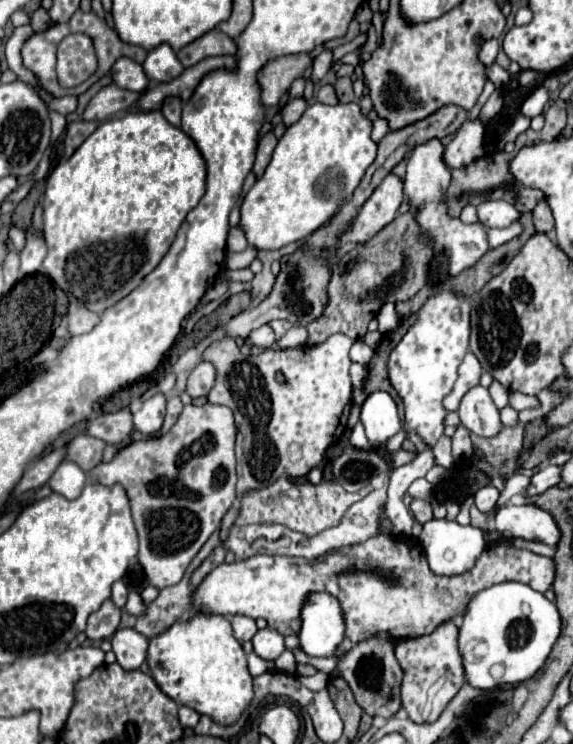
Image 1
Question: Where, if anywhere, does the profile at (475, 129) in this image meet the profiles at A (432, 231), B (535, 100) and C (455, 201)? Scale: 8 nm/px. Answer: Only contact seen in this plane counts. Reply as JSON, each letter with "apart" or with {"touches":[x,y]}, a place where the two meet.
{"A":{"touches":[443,159]},"B":"apart","C":{"touches":[470,163]}}

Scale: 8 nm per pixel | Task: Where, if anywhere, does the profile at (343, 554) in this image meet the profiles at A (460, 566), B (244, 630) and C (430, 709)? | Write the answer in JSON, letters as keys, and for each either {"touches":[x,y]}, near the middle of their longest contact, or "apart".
{"A":{"touches":[447,575]},"B":{"touches":[243,615]},"C":{"touches":[423,635]}}

